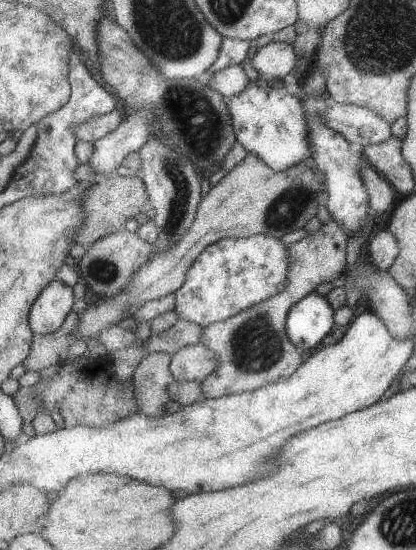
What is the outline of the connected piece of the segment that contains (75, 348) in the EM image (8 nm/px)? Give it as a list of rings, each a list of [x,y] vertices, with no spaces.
[[[72,312],[56,333],[47,336],[36,335],[32,352],[23,364],[26,370],[35,371],[40,375],[49,366],[86,353],[87,346],[79,334],[79,321],[79,316]]]

